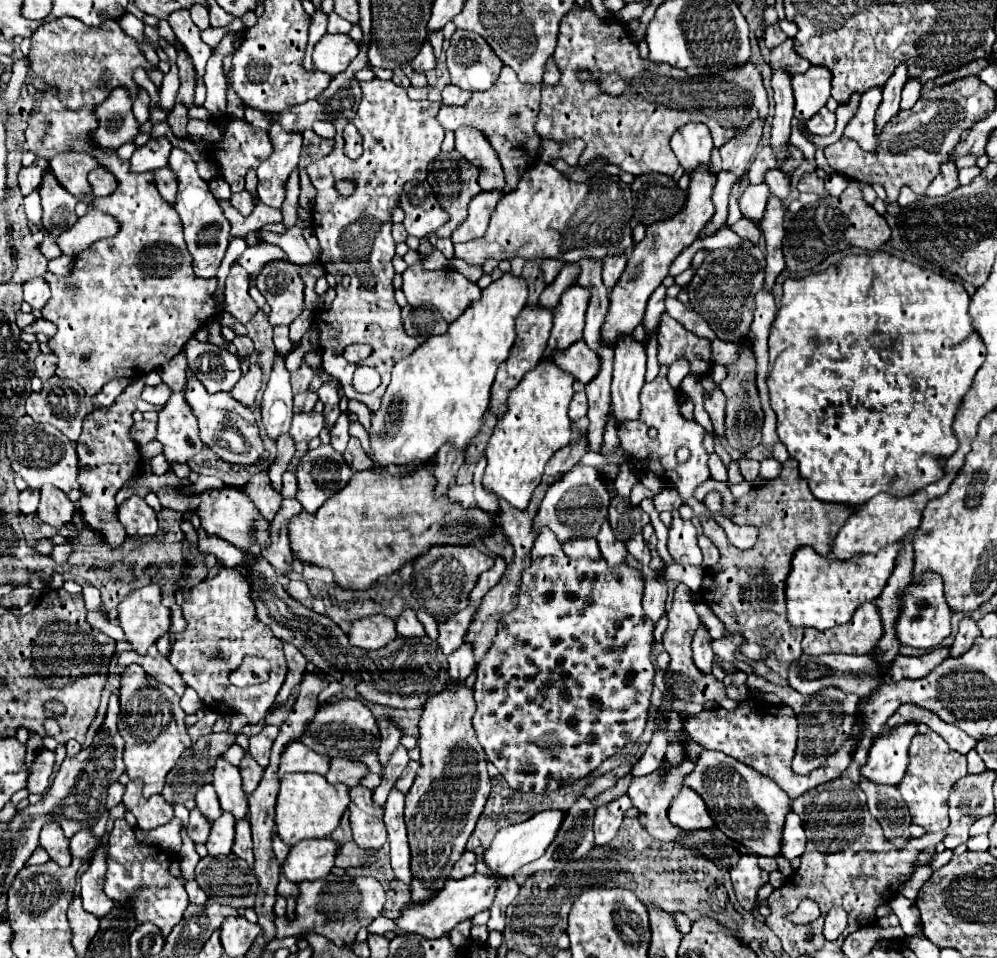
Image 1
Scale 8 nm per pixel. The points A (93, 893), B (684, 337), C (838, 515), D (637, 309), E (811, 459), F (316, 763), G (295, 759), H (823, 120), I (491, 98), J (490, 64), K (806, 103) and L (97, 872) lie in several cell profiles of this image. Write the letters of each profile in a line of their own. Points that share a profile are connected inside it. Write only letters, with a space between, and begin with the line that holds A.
A L
B
C
D
E
F G
H
I
J
K

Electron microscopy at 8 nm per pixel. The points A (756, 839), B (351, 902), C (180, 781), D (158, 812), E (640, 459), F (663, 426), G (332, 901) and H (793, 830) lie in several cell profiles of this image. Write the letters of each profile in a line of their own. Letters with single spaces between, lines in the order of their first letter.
A
B G
C
D
E F
H

